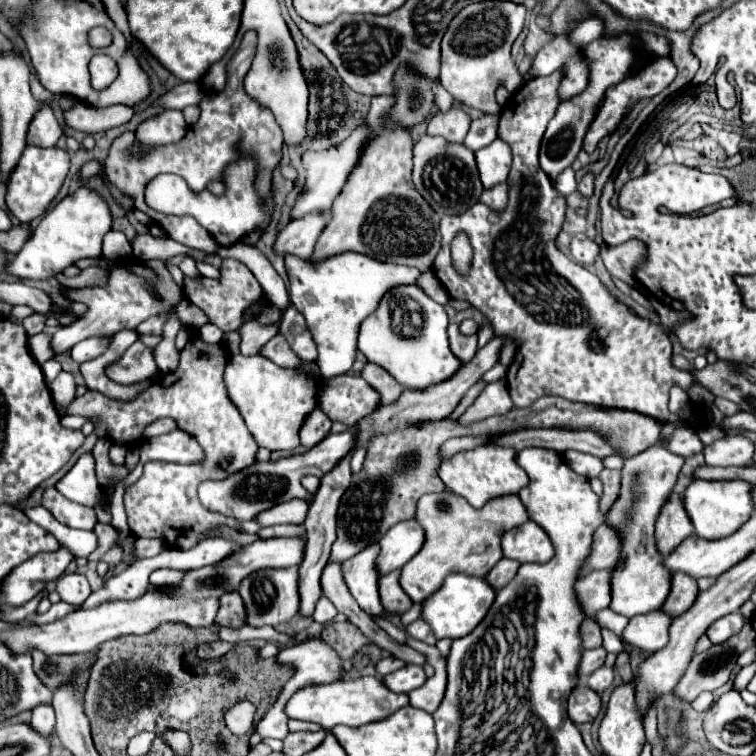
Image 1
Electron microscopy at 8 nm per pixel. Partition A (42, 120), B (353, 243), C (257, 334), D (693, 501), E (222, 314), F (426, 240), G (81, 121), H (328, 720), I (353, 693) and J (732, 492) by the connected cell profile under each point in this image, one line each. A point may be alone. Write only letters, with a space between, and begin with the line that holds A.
A
B F
C
D J
E
G
H I

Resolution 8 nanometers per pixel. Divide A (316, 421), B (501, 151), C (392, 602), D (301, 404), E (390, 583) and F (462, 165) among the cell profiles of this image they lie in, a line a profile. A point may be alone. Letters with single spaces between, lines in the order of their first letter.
A
B
C E
D
F

